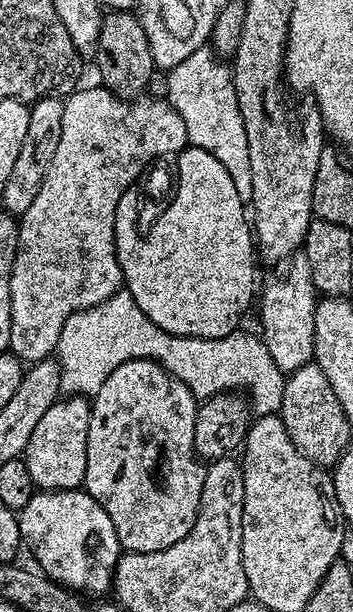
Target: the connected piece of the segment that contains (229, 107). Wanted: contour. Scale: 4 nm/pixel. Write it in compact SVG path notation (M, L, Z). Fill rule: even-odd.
M209 46L196 49L196 53L191 53L169 72L164 98L176 113L180 113L187 144L204 149L204 153L212 153L212 157L228 169L236 193L240 193L243 201L249 201L252 197L252 161L248 157L248 133L244 129L231 68L221 62L225 63Z

